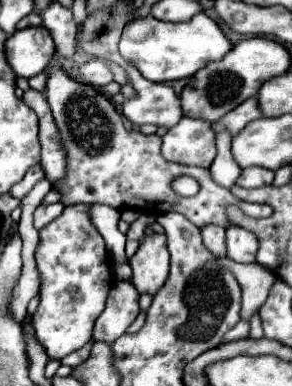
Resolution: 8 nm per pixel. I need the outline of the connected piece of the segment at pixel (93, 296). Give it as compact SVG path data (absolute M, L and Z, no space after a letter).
M78 203L64 207L62 215L40 231L36 263L42 273L42 293L40 307L32 315L34 331L46 347L48 357L62 359L90 341L94 321L102 313L108 291L114 285L102 235L90 221L90 205Z

